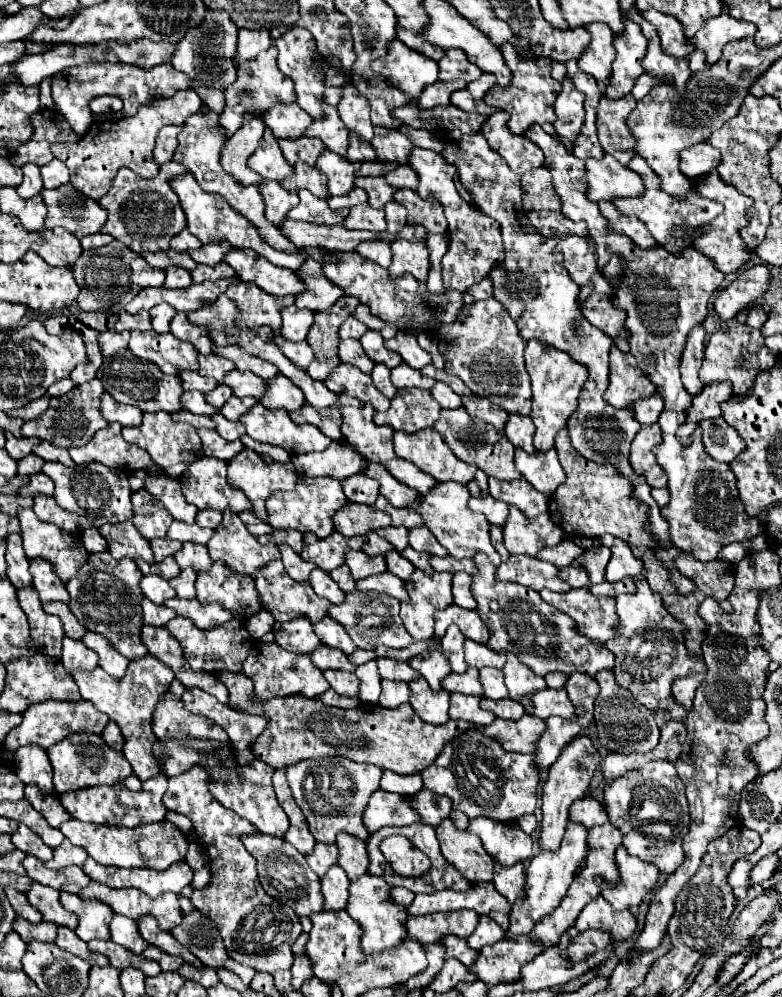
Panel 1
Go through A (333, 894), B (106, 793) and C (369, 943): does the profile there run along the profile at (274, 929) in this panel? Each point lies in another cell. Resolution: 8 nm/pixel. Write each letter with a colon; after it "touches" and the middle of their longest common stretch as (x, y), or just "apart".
A: apart
B: touches (163, 794)
C: apart

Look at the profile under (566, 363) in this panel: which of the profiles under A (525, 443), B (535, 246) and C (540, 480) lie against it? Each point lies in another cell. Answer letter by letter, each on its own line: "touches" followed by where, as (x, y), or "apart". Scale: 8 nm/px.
A: touches (534, 433)
B: touches (578, 362)
C: touches (545, 450)

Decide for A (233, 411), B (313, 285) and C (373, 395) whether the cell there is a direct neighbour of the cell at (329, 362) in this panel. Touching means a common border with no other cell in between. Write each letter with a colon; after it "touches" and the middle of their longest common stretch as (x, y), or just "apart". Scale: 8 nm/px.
A: apart
B: touches (330, 307)
C: touches (330, 371)

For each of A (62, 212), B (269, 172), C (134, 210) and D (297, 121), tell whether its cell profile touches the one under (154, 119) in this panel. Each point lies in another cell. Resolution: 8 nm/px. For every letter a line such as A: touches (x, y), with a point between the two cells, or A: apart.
A: touches (82, 193)
B: apart
C: touches (132, 172)
D: apart

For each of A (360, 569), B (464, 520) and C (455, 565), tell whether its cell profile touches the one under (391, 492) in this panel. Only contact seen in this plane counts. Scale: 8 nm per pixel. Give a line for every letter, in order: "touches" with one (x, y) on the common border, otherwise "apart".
A: apart
B: touches (417, 501)
C: apart

